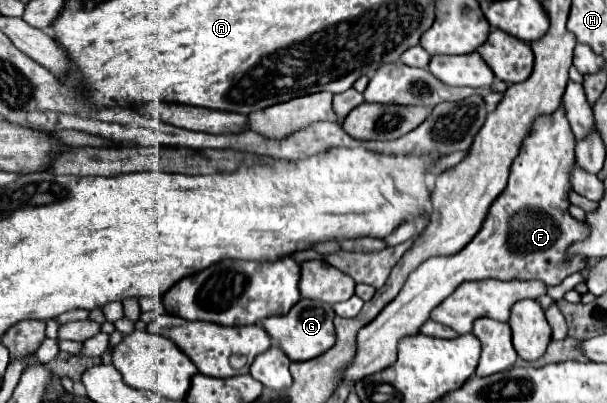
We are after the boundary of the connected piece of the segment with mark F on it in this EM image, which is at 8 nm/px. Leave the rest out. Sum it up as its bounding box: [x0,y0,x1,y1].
[342,105,588,383]

